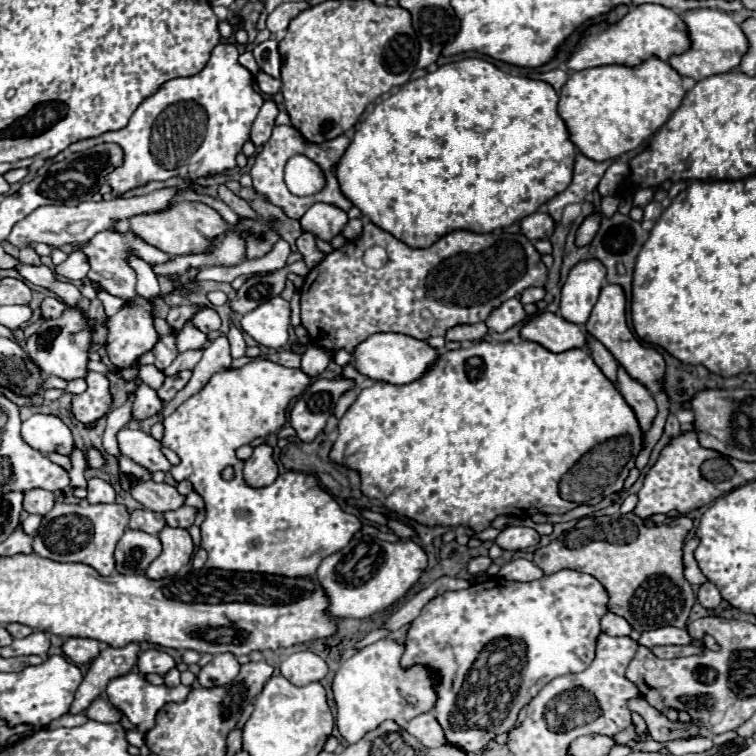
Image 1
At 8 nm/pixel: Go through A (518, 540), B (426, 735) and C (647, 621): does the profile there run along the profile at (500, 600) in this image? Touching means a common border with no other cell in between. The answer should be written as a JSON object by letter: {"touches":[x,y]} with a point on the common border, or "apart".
{"A":"apart","B":{"touches":[441,726]},"C":{"touches":[591,576]}}

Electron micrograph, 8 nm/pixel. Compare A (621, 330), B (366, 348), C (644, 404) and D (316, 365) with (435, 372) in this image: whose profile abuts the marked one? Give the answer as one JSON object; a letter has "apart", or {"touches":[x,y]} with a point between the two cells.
{"A":{"touches":[642,443]},"B":{"touches":[414,380]},"C":{"touches":[629,406]},"D":"apart"}

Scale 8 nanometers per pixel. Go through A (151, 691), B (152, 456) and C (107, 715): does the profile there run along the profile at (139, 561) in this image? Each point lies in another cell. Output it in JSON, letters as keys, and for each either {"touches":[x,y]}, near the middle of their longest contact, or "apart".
{"A":"apart","B":"apart","C":"apart"}

